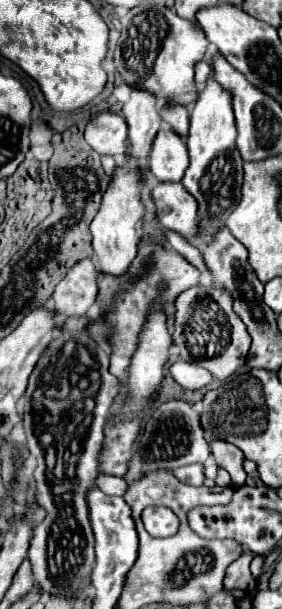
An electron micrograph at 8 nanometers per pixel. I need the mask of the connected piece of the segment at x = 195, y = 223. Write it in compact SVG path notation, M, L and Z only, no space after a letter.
M181 182L179 186L157 184L153 188L153 202L163 228L181 234L185 240L199 234L199 204Z

